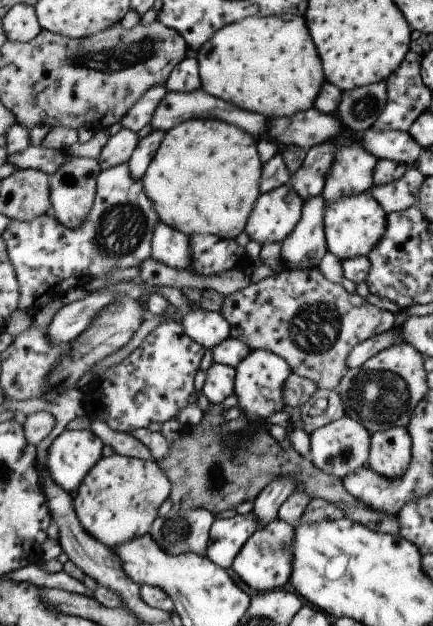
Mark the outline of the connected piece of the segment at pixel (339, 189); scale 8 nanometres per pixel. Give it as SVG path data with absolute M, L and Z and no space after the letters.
M342 135L333 139L337 152L333 154L333 164L325 176L320 196L324 202L337 200L341 196L354 196L367 192L372 186L372 171L376 159L357 146L356 142Z

